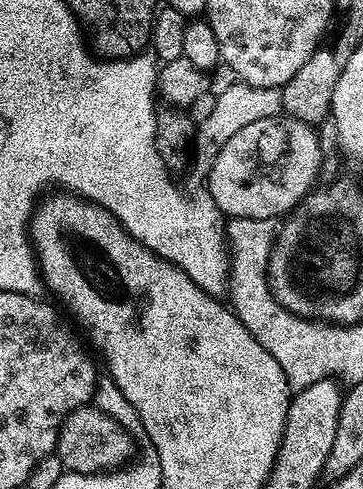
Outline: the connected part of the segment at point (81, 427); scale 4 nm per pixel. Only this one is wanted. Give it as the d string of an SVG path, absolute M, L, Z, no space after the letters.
M89 403L81 409L70 411L70 415L64 417L58 431L55 456L62 459L67 472L106 473L119 470L133 460L137 449L132 441L135 441L133 434L127 433L110 415L96 408L95 404Z

